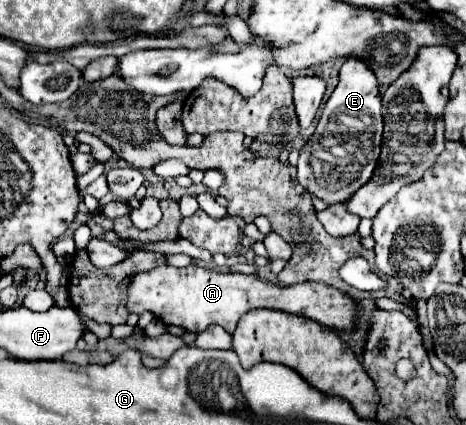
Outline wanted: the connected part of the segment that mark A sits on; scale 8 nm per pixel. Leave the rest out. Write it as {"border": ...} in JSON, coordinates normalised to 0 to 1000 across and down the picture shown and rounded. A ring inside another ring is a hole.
{"border":[[[352,621],[330,635],[283,649],[275,668],[275,734],[288,734],[288,739],[326,734],[352,762],[391,767],[403,781],[418,786],[438,781],[438,772],[455,762],[468,762],[485,781],[498,786],[506,776],[515,744],[554,725],[639,739],[721,776],[751,776],[764,753],[764,711],[747,701],[742,692],[734,692],[730,682],[687,668],[687,664],[597,673],[597,668],[558,659],[554,649],[464,640],[464,635],[446,635],[416,621],[399,631]]]}

